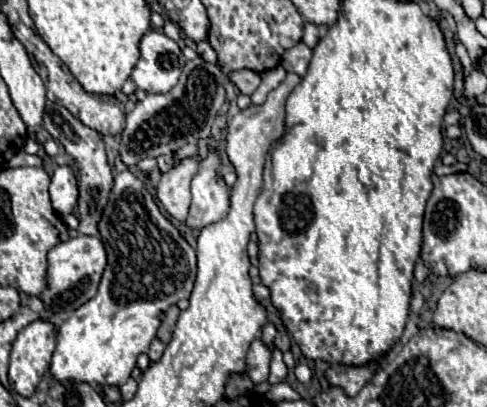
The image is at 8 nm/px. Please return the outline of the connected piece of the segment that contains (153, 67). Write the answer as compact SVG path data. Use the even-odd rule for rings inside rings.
M150 30L140 40L140 62L132 70L136 88L150 94L172 90L186 64L178 44L162 30Z

